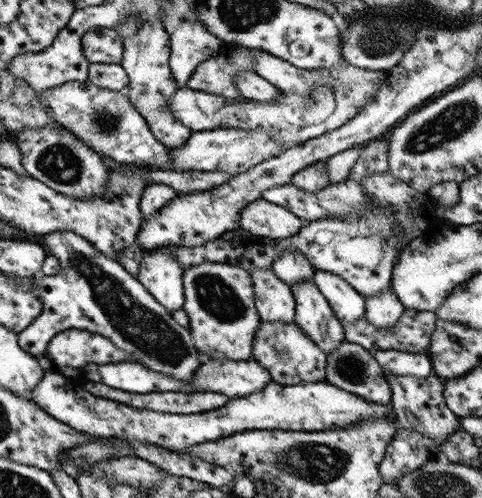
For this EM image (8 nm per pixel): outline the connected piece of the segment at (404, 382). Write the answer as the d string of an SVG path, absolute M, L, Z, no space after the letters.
M384 372L385 381L390 387L391 396L389 405L396 414L398 428L414 430L423 436L433 439L438 444L452 432L461 429L460 417L453 414L443 400L443 384L435 374L417 378L417 376L391 376L390 372Z

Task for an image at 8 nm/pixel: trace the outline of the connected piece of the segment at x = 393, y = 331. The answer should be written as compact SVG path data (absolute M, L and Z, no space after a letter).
M405 309L401 312L401 316L399 316L397 322L394 322L393 326L390 326L388 329L373 326L365 319L359 319L352 323L340 321L340 325L343 329L344 340L348 343L361 345L365 350L371 352L379 350L397 350L410 353L425 353L426 348L429 346L435 321L436 316L434 312Z

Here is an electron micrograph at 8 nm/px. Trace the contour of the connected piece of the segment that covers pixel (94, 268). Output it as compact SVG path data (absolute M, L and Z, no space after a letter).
M53 230L43 236L43 247L48 254L58 259L60 269L57 275L37 277L32 294L40 302L40 313L31 324L16 333L16 341L21 350L38 357L46 349L47 343L54 334L67 329L86 330L108 338L117 349L131 355L134 358L131 361L155 370L156 373L163 373L163 376L181 382L186 387L187 393L195 393L188 387L189 382L195 378L194 370L201 364L198 361L201 356L194 347L190 330L175 322L170 312L143 288L135 276L129 274L117 261L108 261L102 257L91 243L70 230Z

